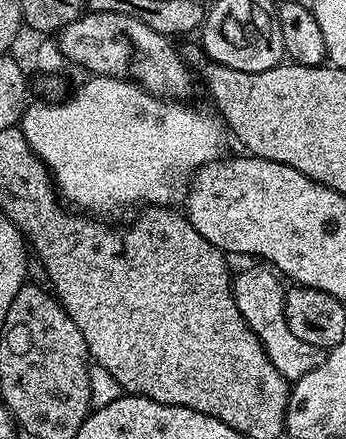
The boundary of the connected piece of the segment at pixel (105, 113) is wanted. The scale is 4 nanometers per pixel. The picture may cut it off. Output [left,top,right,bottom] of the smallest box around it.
[21,75,224,217]

